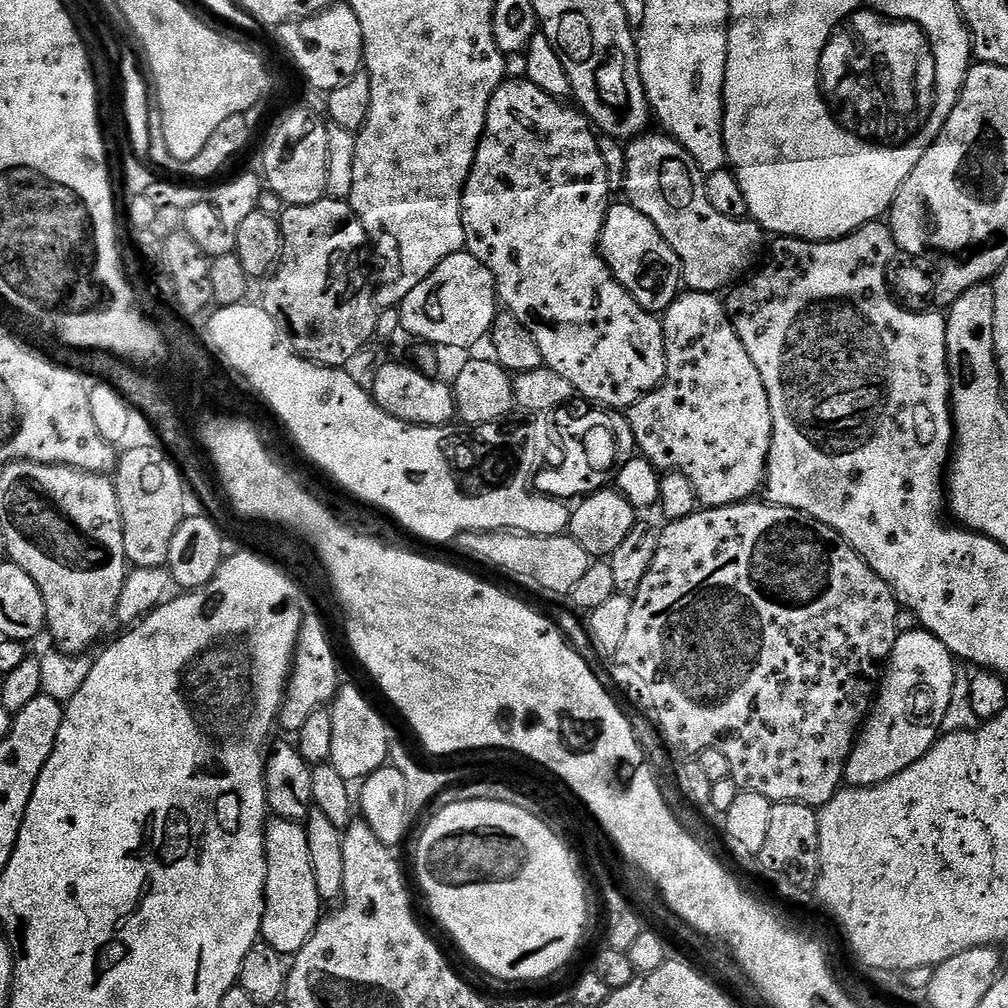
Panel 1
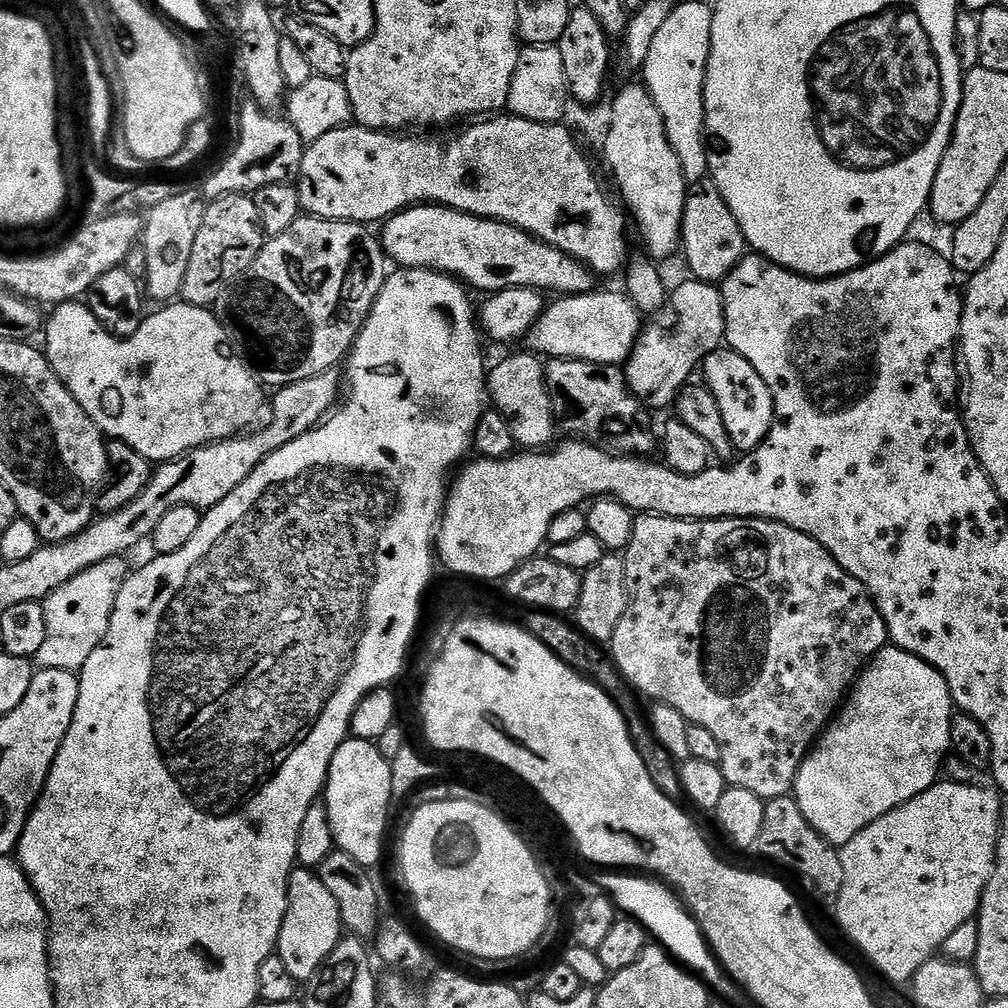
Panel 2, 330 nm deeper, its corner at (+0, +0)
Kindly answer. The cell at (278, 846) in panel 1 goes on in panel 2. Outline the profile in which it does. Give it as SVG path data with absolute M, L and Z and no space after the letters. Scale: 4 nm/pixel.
M295 867L288 879L288 913L284 916L276 952L286 962L298 982L311 981L324 967L328 956L342 938L342 921L334 894L326 890L322 878L313 869Z

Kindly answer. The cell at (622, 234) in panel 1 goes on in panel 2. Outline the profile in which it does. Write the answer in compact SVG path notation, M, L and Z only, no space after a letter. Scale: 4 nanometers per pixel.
M429 202L388 217L382 228L384 233L381 231L378 239L393 265L444 272L483 294L511 288L534 288L544 294L581 296L594 288L594 273L588 265L500 220L471 216Z

